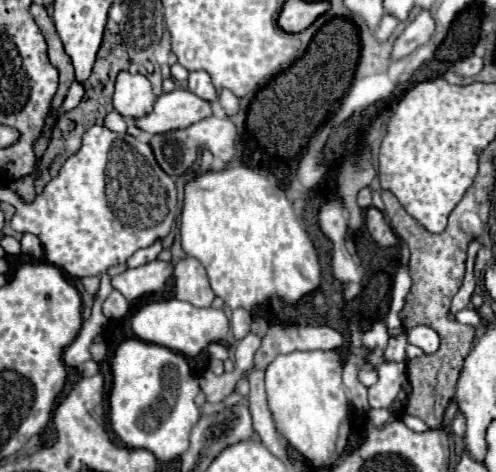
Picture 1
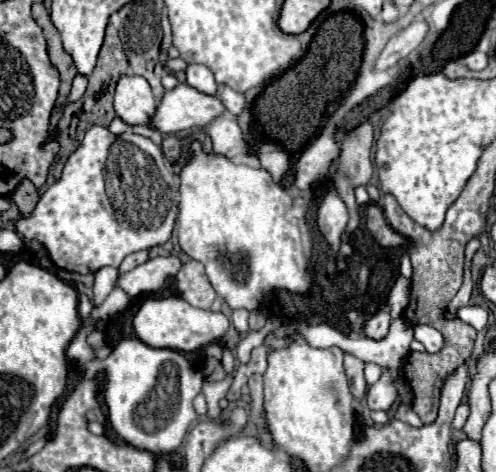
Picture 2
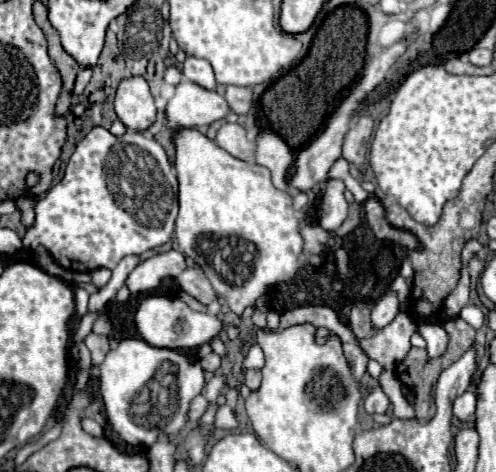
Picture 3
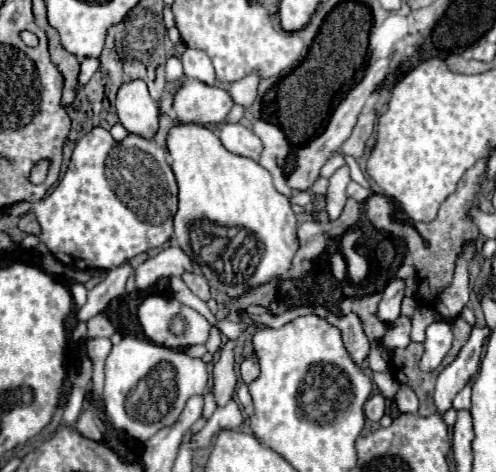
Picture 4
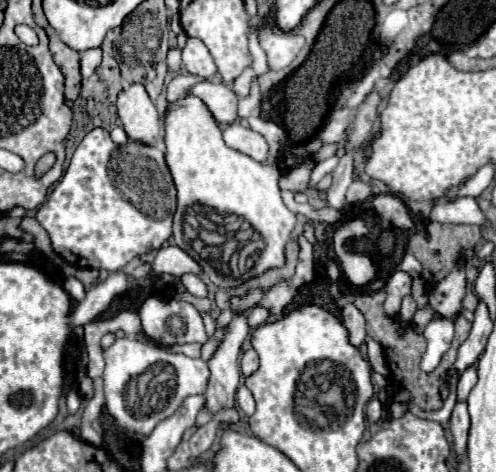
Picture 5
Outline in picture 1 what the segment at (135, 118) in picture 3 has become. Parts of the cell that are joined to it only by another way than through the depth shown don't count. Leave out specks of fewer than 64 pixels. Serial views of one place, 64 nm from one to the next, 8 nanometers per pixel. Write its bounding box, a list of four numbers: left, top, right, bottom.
[114,72,156,120]

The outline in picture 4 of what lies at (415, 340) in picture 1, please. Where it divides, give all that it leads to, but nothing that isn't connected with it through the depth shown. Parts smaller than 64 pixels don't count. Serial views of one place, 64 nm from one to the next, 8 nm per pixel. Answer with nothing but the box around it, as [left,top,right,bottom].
[420,320,452,372]

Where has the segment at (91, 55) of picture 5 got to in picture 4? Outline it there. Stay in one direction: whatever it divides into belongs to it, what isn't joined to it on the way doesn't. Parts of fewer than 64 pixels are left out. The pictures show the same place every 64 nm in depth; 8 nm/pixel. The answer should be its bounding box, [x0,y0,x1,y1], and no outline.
[80,56,100,86]

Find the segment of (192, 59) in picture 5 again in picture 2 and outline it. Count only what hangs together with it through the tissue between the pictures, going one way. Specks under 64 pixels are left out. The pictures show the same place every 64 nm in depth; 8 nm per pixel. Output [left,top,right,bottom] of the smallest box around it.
[186,64,218,94]

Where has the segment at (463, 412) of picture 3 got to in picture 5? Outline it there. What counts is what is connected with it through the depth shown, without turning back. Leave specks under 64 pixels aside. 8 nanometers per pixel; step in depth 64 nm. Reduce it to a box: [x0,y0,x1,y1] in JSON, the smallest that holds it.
[458,366,476,400]

